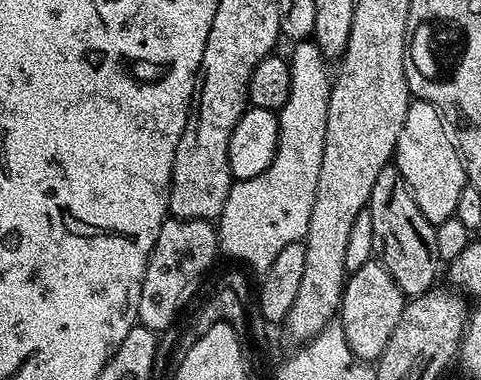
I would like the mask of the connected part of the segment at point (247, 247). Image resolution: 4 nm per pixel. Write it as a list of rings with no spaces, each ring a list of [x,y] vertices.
[[[307,40],[305,42],[293,43],[294,51],[288,54],[290,63],[290,71],[292,72],[292,92],[288,96],[288,102],[284,104],[284,108],[277,111],[278,127],[280,128],[280,136],[278,137],[278,147],[276,148],[276,156],[272,160],[272,164],[268,164],[268,168],[264,172],[260,172],[260,176],[252,176],[243,182],[235,181],[228,192],[228,200],[224,204],[222,213],[216,219],[216,229],[218,232],[218,245],[223,255],[227,254],[230,258],[235,258],[238,262],[247,262],[252,269],[257,272],[264,272],[268,268],[272,268],[272,260],[276,260],[276,256],[280,256],[280,251],[288,248],[288,244],[293,242],[302,242],[308,232],[308,224],[312,220],[312,204],[316,200],[316,184],[320,180],[320,164],[324,160],[324,136],[326,135],[326,121],[328,120],[328,100],[330,99],[330,88],[332,85],[331,75],[326,75],[327,63],[322,57],[317,42]]]

